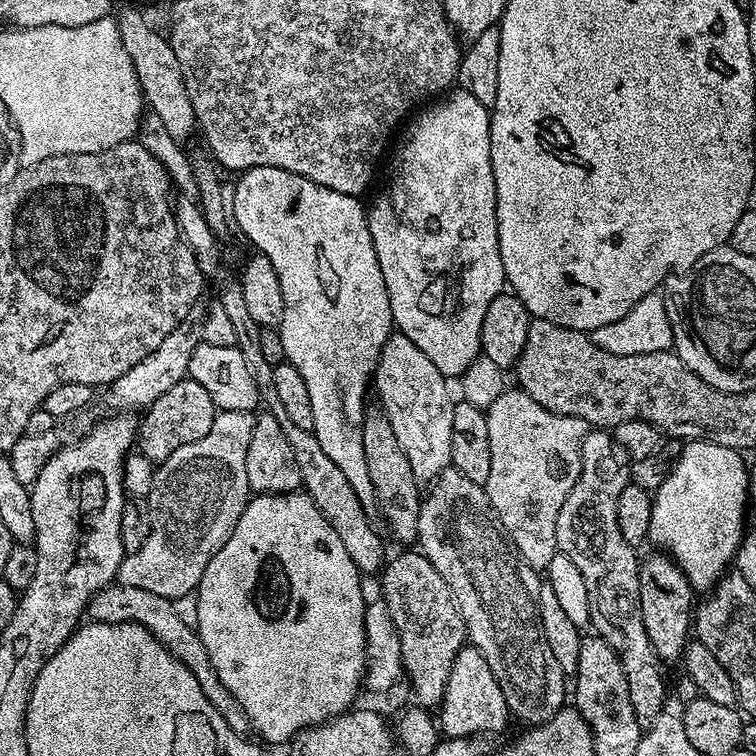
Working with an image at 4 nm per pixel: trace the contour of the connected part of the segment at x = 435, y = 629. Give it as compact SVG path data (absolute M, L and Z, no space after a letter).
M401 552L404 552L401 556L396 556L393 560L391 557L383 565L379 577L380 591L402 642L403 675L412 683L415 703L425 710L432 710L444 699L450 666L454 666L458 650L465 647L464 620L460 617L460 611L456 608L442 574L434 570L423 552Z

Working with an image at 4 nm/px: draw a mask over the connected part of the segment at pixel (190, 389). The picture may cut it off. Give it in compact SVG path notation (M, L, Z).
M186 378L178 382L178 386L170 386L170 390L166 390L162 398L148 405L146 411L139 417L139 455L153 462L170 458L170 454L174 454L178 446L190 446L190 442L198 442L198 438L205 436L210 426L214 426L217 411L210 394L206 394L206 389L198 386L198 382Z

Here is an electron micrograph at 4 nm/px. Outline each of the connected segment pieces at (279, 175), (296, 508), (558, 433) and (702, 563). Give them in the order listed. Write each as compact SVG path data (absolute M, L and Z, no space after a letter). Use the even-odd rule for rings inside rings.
M262 166L261 168L250 168L246 172L239 173L236 189L230 192L230 216L240 227L240 232L253 244L255 251L259 255L270 258L274 265L274 271L278 274L278 283L282 285L282 322L278 329L280 333L284 359L287 363L302 374L302 382L306 382L306 391L310 394L310 406L314 409L314 426L312 433L318 438L322 450L326 450L326 455L336 463L354 494L358 494L358 502L369 510L375 509L376 495L374 494L374 482L370 482L370 474L366 470L366 450L362 450L362 426L364 425L364 395L370 392L370 381L376 371L376 364L382 354L382 346L386 346L389 336L393 335L394 325L392 323L392 311L390 310L390 294L386 290L386 278L382 278L382 266L378 266L378 254L374 250L374 238L370 238L370 226L368 225L368 214L365 205L360 205L361 201L354 196L338 194L338 190L330 190L326 186L318 186L290 170L281 168L271 168Z
M303 490L253 495L242 518L238 518L238 526L234 526L226 546L222 546L222 550L218 550L214 558L210 558L210 566L206 566L206 574L202 574L200 585L195 590L198 602L198 622L195 629L202 638L202 646L206 646L206 654L210 654L212 668L218 674L222 686L226 686L226 690L230 690L238 706L242 706L251 731L253 733L256 731L261 736L259 737L261 741L269 740L272 744L287 745L302 728L333 720L357 703L356 691L362 688L364 679L365 603L360 585L361 575L354 562L350 562L350 554L346 554L346 546L342 546L342 538L334 534L334 526L326 522L322 510L318 510L316 503Z
M516 386L500 393L486 411L486 431L490 434L490 478L486 478L483 485L484 492L490 498L492 509L496 511L507 539L512 541L512 546L520 553L520 557L531 568L547 570L558 554L558 510L562 510L562 502L566 502L570 490L574 490L574 482L578 482L582 466L582 442L590 431L590 425L582 418L554 414L546 410L546 406L538 406L538 402L530 398L530 394Z
M687 441L681 447L680 456L670 470L666 482L658 486L652 497L647 543L656 547L653 549L671 556L686 574L692 589L700 594L715 588L720 577L729 571L746 531L744 507L748 504L748 468L740 456L743 455L737 449L718 446L718 442Z

